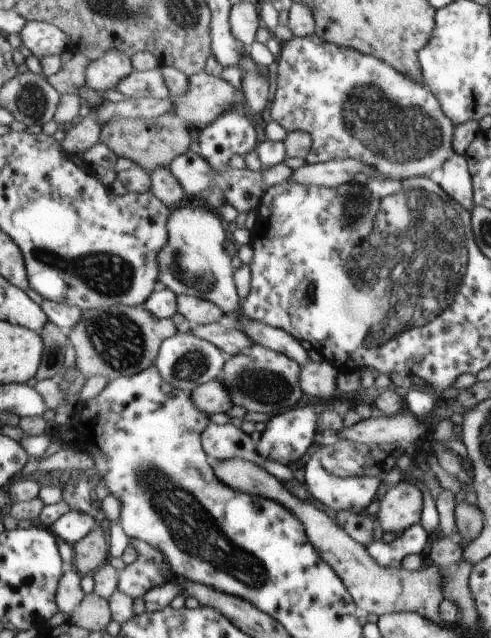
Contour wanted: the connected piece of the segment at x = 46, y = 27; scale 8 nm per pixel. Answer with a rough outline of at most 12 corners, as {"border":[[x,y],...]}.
{"border":[[43,21],[21,31],[24,46],[39,60],[62,56],[69,35]]}

